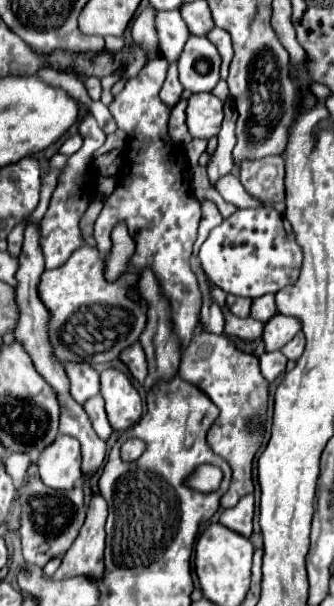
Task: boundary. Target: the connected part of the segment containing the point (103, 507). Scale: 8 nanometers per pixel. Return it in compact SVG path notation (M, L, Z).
M95 495L89 503L87 519L79 531L79 537L73 541L73 545L65 553L63 563L53 575L53 579L67 579L67 577L77 577L77 575L83 575L89 579L103 577L105 519L107 519L107 503L101 495Z

